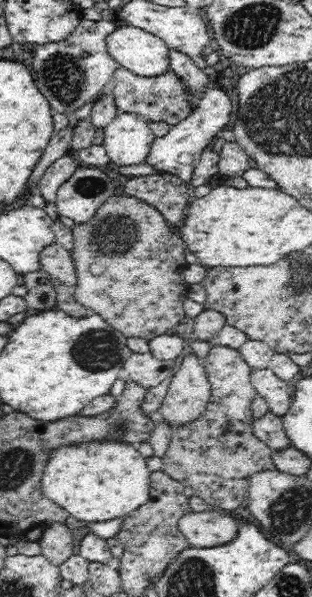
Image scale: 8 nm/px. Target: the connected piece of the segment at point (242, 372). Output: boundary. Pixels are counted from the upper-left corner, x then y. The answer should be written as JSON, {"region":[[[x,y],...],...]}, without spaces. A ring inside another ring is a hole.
{"region":[[[220,345],[214,346],[206,357],[200,360],[206,371],[206,377],[211,385],[210,401],[205,412],[193,422],[185,426],[176,426],[168,451],[161,457],[162,470],[172,479],[182,482],[185,487],[191,487],[194,495],[202,498],[213,509],[225,513],[236,510],[247,499],[248,487],[252,474],[266,470],[276,470],[272,461],[272,450],[258,439],[251,428],[255,417],[251,412],[251,403],[259,393],[250,383],[251,368],[245,363],[239,350]]]}

